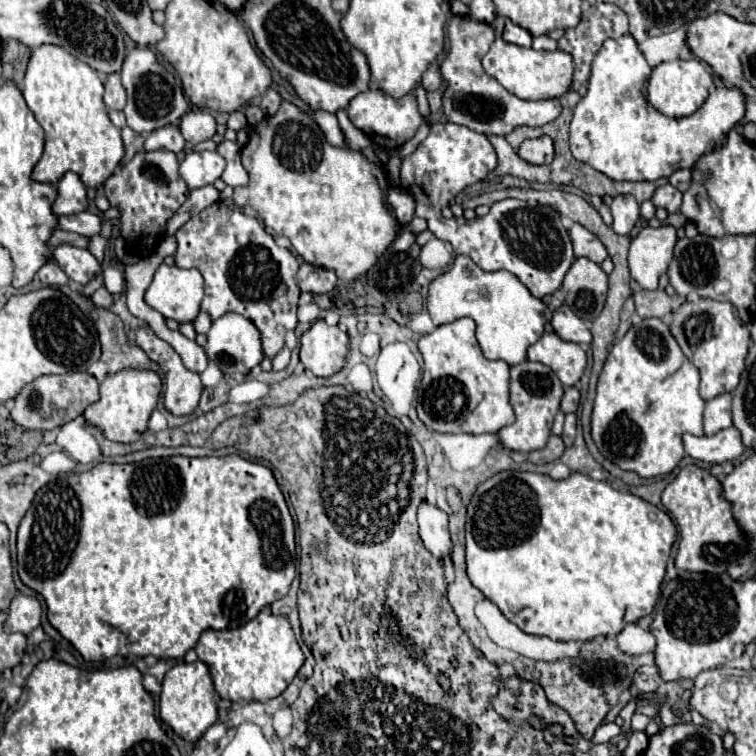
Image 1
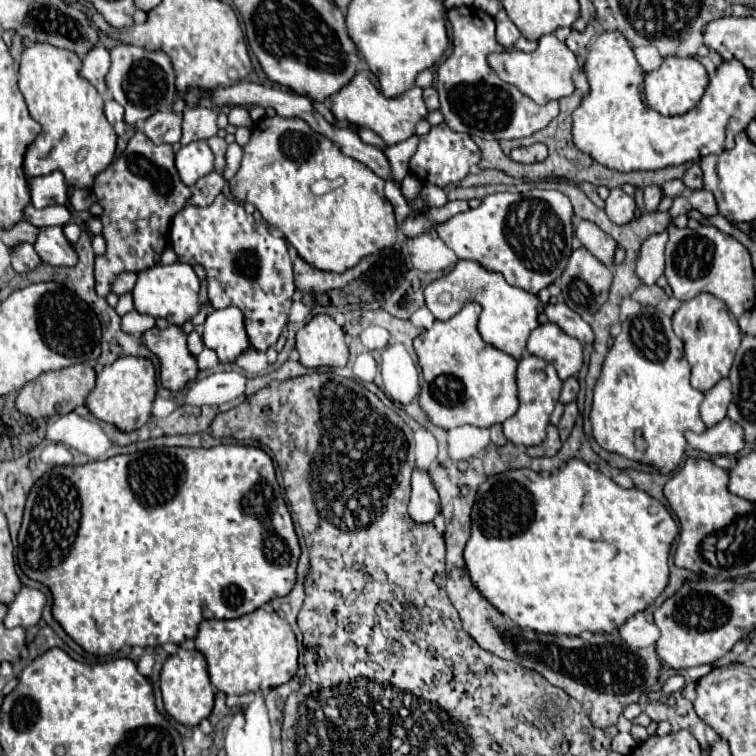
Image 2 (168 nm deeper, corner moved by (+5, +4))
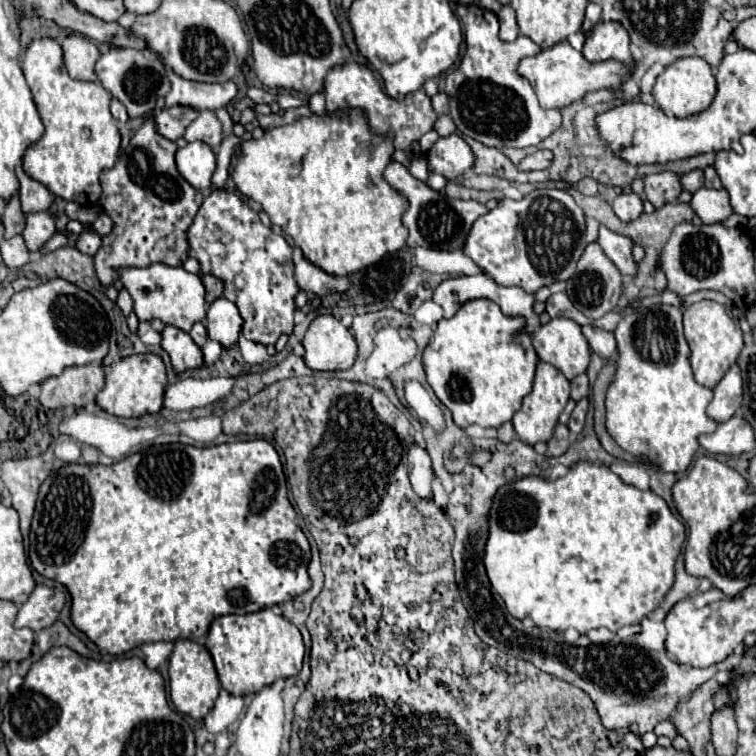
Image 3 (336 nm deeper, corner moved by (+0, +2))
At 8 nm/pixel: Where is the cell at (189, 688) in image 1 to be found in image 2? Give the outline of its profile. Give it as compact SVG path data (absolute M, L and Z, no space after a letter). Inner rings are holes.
M180 646L178 652L168 656L168 660L164 662L164 668L160 672L160 690L166 712L184 726L196 726L200 724L200 720L208 718L214 706L214 688L208 678L208 664L204 654Z

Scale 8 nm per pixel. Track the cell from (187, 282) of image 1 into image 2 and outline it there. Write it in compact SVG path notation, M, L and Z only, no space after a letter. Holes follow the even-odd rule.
M182 262L156 264L148 270L138 272L138 280L136 280L136 286L132 290L134 310L140 314L164 318L170 324L182 326L184 322L192 320L192 316L198 314L198 310L200 310L198 290L200 290L200 282L198 282L198 276L194 274L190 264L182 264Z

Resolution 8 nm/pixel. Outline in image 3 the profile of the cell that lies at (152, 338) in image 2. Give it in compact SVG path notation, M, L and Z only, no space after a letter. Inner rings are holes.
M165 326L161 332L161 348L169 354L173 370L177 374L185 370L199 368L203 364L201 348L193 342L193 338L177 326Z

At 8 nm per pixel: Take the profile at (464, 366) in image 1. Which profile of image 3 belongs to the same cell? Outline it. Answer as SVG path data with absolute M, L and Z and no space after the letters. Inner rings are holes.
M487 298L465 302L453 318L443 318L437 324L431 342L423 350L423 368L435 396L449 408L453 422L459 428L465 430L471 424L479 424L483 428L499 428L503 422L511 420L513 414L521 408L523 398L531 392L533 374L539 360L531 346L531 336L521 334L523 326L523 318L503 316L501 308Z

